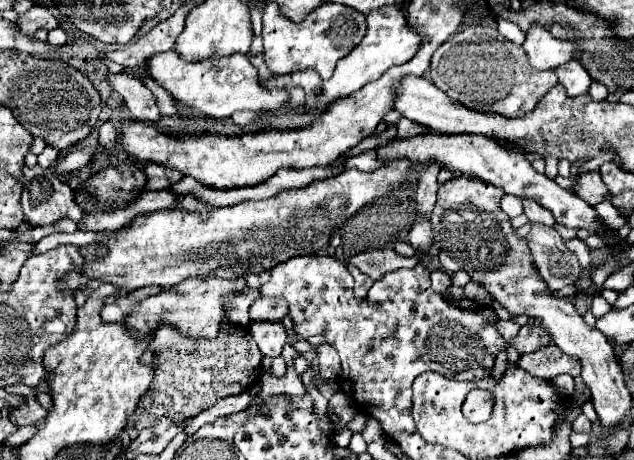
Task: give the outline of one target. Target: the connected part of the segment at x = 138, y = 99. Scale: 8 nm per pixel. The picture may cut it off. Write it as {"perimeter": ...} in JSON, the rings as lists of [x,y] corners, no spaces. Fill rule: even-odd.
{"perimeter":[[[109,74],[107,80],[123,96],[125,106],[133,114],[133,120],[157,126],[157,122],[161,120],[161,110],[157,106],[153,92],[141,80],[131,78],[127,74]]]}

